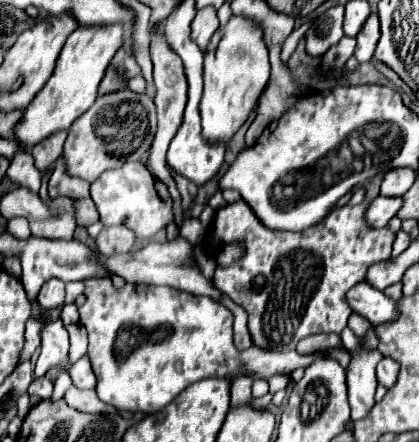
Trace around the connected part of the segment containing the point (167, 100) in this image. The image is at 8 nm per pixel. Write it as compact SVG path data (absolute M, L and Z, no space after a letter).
M152 33L152 45L150 45L150 53L152 53L152 63L154 63L154 83L156 83L156 109L158 109L158 131L156 131L156 137L154 137L154 143L152 143L152 153L150 153L150 171L162 181L168 185L170 189L170 195L174 201L173 214L174 223L180 231L182 226L182 208L181 208L181 195L177 190L176 183L172 179L172 175L168 173L166 169L166 151L168 151L168 145L172 141L172 137L176 135L180 123L182 123L182 113L184 113L184 107L186 107L186 91L188 91L188 85L186 85L186 77L184 77L184 67L182 67L182 61L180 57L176 57L176 53L170 49L170 45L164 41L162 33Z

